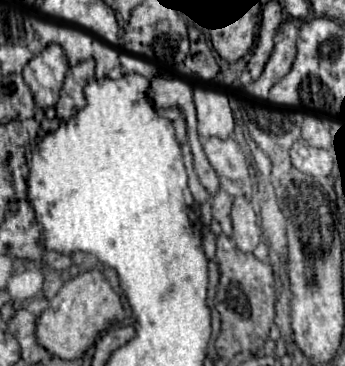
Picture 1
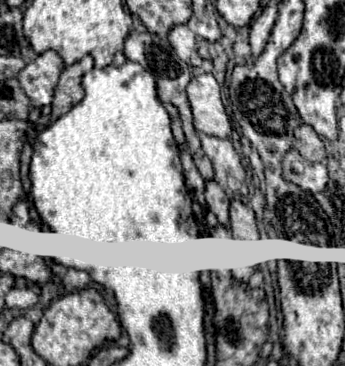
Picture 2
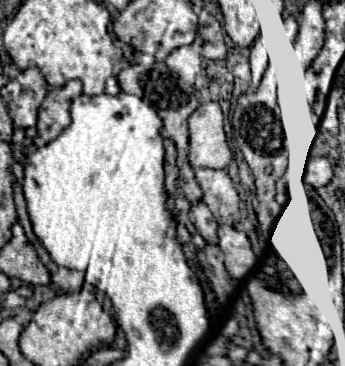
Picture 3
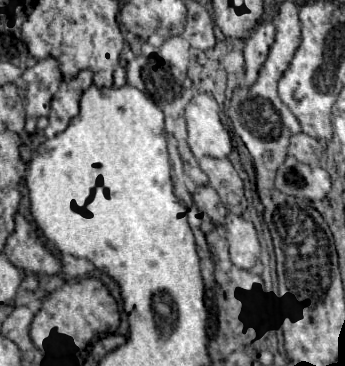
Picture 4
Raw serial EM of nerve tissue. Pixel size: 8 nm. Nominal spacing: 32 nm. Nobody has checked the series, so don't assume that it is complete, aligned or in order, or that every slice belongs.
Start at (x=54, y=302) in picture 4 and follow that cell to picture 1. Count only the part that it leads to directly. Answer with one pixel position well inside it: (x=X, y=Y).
(x=83, y=310)

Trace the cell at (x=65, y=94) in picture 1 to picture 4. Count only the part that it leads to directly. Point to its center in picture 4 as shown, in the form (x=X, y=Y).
(x=65, y=105)

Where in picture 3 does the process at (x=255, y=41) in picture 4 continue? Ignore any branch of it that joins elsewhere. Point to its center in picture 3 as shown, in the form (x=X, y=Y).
(x=259, y=54)

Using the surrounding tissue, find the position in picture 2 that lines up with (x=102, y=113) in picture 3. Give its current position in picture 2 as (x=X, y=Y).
(x=110, y=83)

